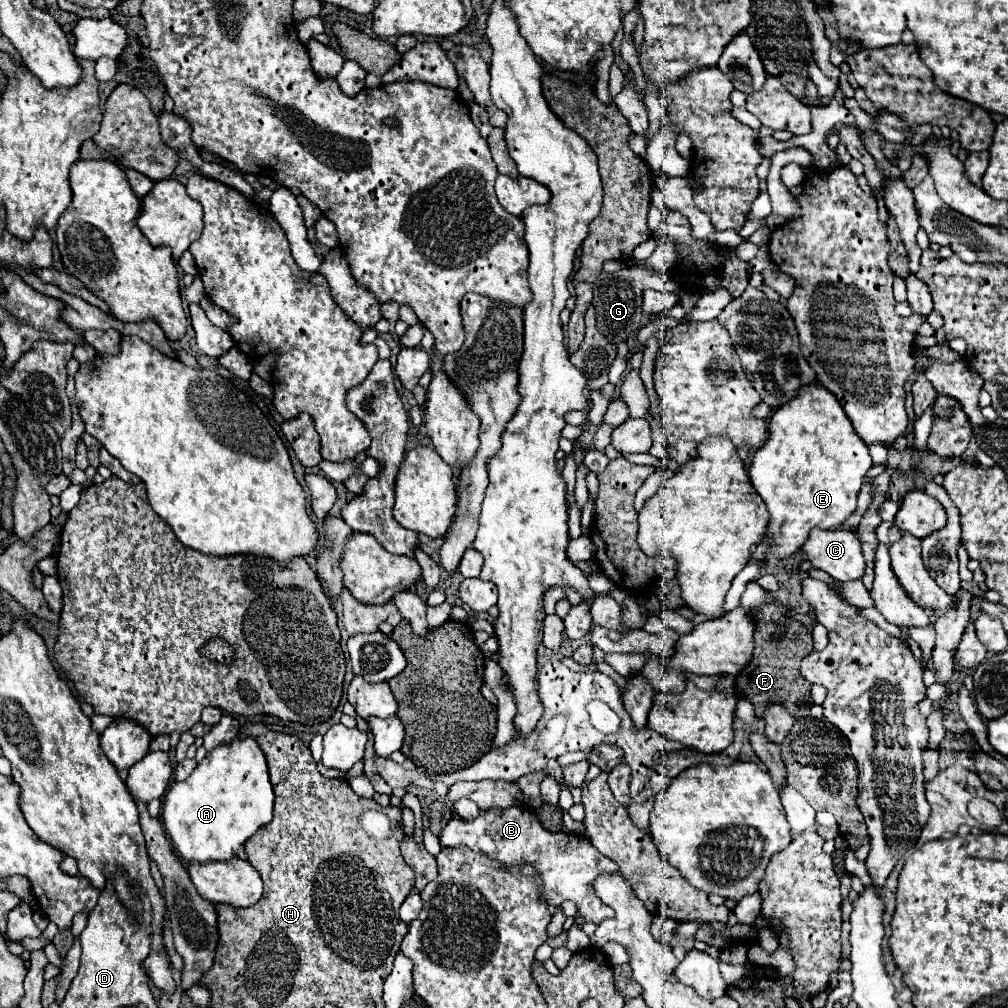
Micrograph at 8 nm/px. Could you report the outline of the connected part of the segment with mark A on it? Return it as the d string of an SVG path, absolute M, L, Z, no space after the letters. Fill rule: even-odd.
M248 736L248 738L234 738L230 744L220 744L218 748L208 752L202 762L198 762L198 766L186 780L174 782L164 796L162 820L182 860L210 862L210 860L234 858L236 852L242 848L242 844L252 834L256 834L260 826L272 820L272 808L274 808L274 792L268 778L266 756L260 744Z

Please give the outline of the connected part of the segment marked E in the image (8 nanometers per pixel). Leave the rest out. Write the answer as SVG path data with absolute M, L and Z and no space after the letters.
M804 386L800 396L780 406L768 420L768 434L768 442L754 452L748 476L752 488L760 494L770 514L764 540L774 546L772 556L784 560L804 546L812 528L840 528L842 522L856 510L856 498L866 472L872 468L872 458L866 444L860 442L860 436L852 430L852 422L848 422L848 416L840 402L836 402L836 396L822 386Z

